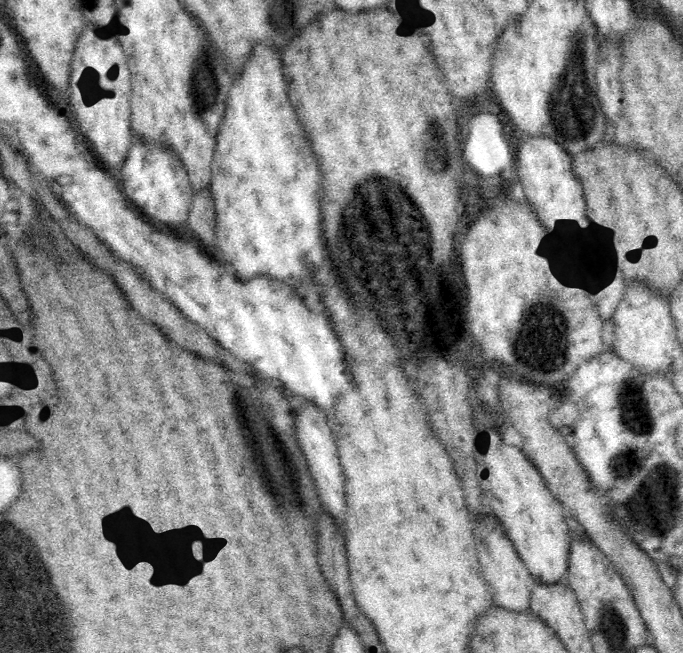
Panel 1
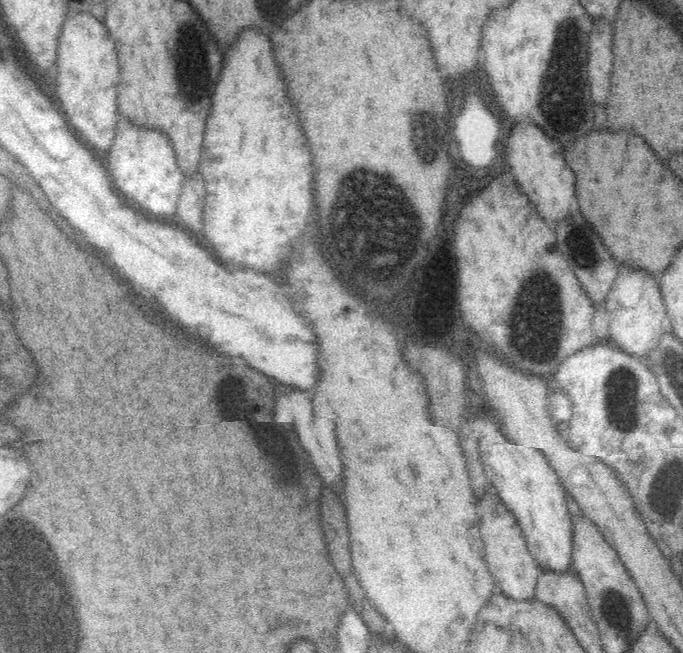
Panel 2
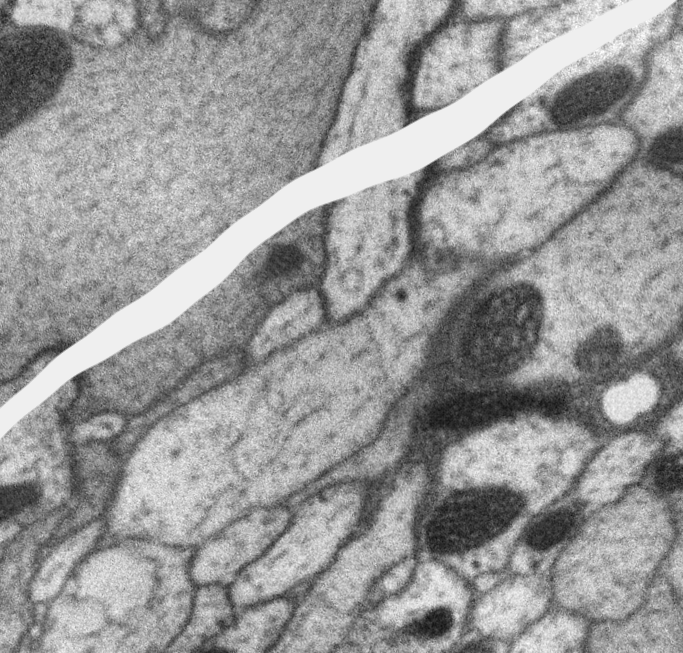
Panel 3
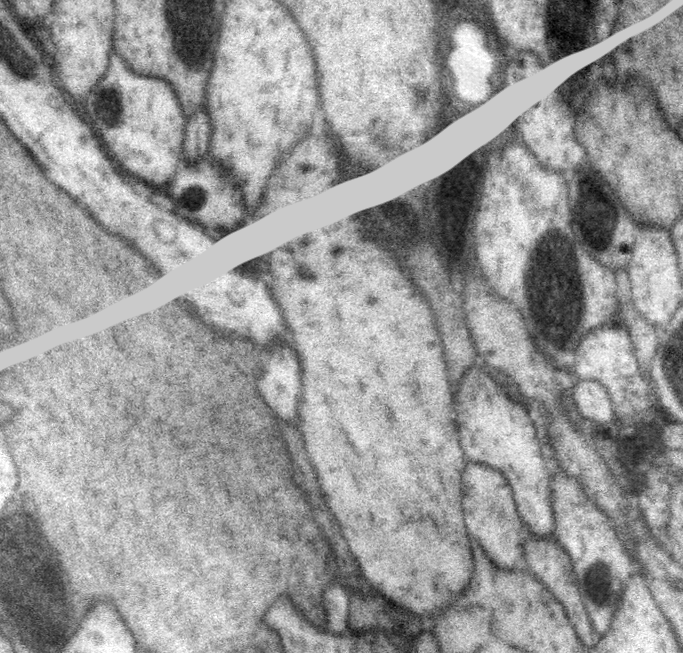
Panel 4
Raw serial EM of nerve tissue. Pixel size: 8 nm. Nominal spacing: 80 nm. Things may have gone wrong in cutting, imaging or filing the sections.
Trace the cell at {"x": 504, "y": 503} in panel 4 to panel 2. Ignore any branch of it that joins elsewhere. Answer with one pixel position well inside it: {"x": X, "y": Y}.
{"x": 515, "y": 573}

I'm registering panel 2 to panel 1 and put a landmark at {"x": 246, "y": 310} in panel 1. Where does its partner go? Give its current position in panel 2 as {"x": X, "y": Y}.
{"x": 237, "y": 310}

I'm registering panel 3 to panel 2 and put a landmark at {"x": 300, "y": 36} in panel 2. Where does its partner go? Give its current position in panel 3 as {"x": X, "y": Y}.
{"x": 635, "y": 190}

